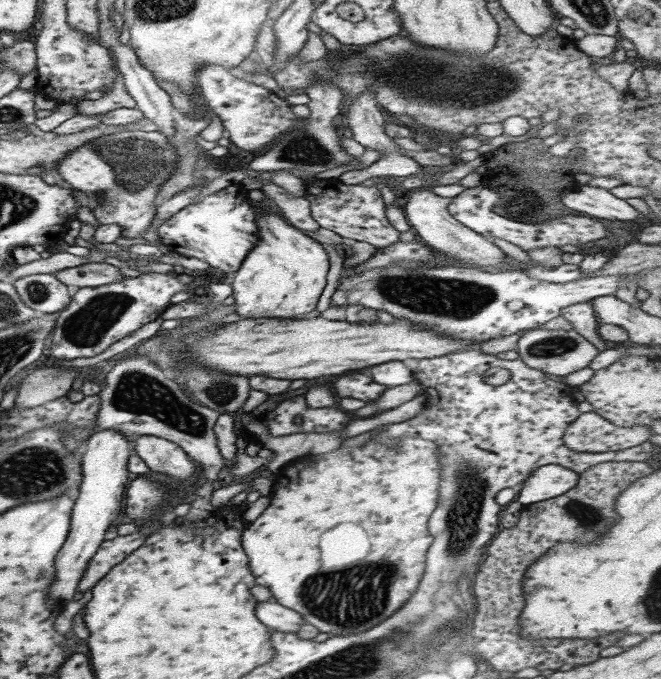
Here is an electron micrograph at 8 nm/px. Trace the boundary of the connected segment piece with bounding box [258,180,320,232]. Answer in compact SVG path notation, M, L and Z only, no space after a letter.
M270 180L265 181L258 189L273 200L275 206L283 213L285 221L291 223L294 228L309 232L320 228L309 216L309 201L305 197L289 195L285 189Z

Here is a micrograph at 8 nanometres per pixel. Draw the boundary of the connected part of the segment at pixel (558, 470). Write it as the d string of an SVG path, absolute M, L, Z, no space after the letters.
M559 465L537 467L524 481L514 500L523 506L547 500L573 488L578 474Z

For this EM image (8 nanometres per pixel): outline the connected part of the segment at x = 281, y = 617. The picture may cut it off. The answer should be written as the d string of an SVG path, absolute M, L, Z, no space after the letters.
M257 602L255 616L261 624L265 624L268 629L277 632L296 634L299 626L303 623L301 615L289 608L283 608L275 602Z

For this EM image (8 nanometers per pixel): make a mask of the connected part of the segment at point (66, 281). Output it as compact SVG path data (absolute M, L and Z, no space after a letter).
M85 263L71 268L64 268L53 274L64 286L76 286L78 288L96 288L110 283L121 281L118 268L104 263Z

